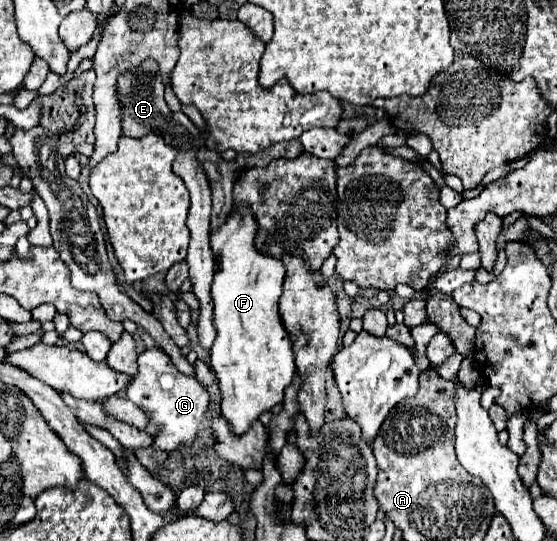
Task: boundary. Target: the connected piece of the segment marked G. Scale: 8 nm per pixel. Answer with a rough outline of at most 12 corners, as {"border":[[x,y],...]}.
{"border":[[161,349],[139,355],[127,399],[143,409],[153,447],[189,447],[207,389]]}

